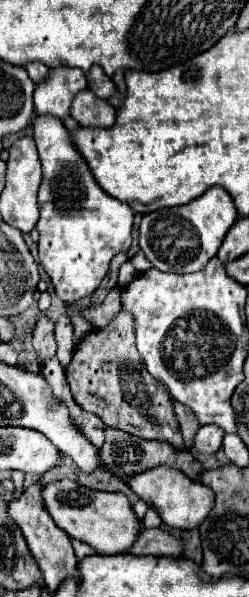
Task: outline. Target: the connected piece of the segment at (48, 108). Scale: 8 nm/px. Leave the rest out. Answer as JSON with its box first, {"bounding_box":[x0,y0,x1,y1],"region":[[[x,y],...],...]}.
{"bounding_box":[35,68,87,118],"region":[[[79,68],[49,70],[47,78],[43,82],[37,82],[35,86],[35,112],[65,118],[69,114],[73,96],[85,88],[87,80],[83,70]]]}

